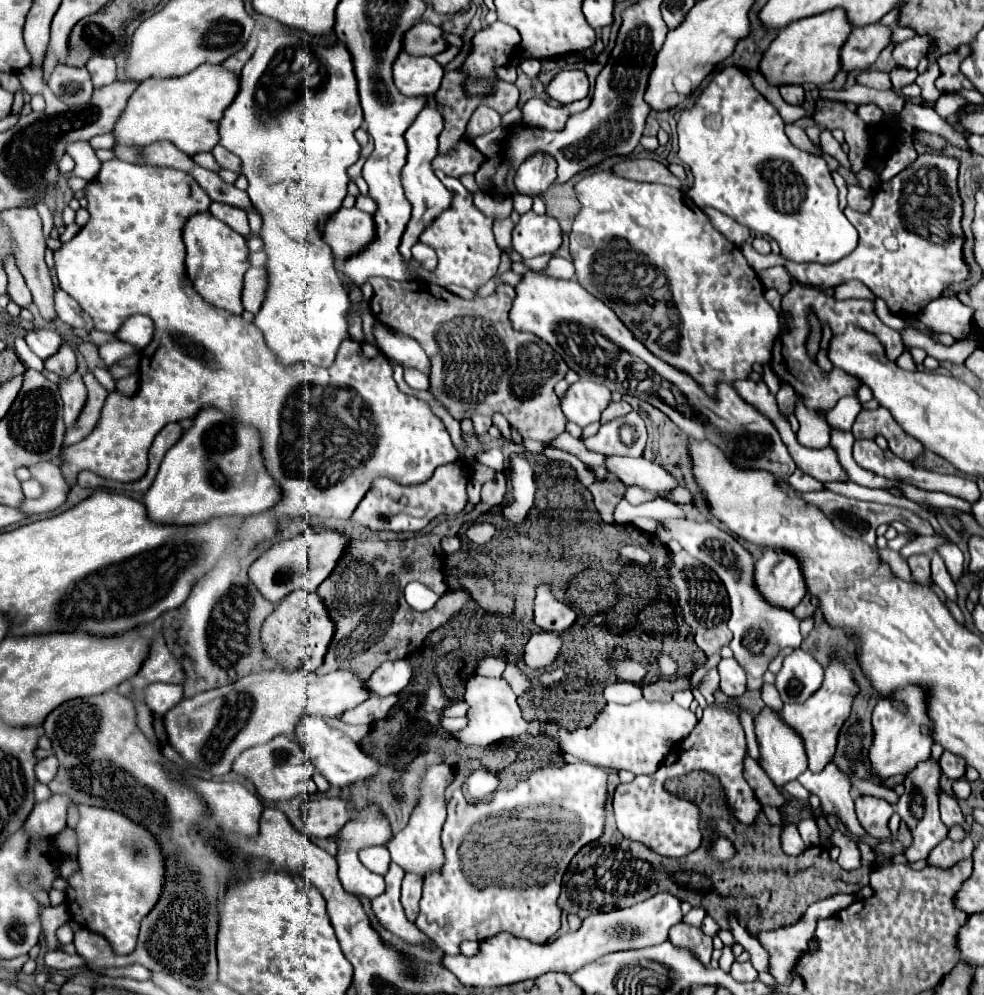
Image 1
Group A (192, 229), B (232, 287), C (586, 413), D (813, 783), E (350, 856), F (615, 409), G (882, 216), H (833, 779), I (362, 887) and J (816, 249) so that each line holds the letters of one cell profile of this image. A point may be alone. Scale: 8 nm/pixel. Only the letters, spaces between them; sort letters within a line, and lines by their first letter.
A B
C
D H
E I
F
G
J

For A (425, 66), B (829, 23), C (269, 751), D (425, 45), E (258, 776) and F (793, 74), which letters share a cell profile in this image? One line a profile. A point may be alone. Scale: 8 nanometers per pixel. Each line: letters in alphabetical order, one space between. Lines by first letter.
A
B F
C E
D

